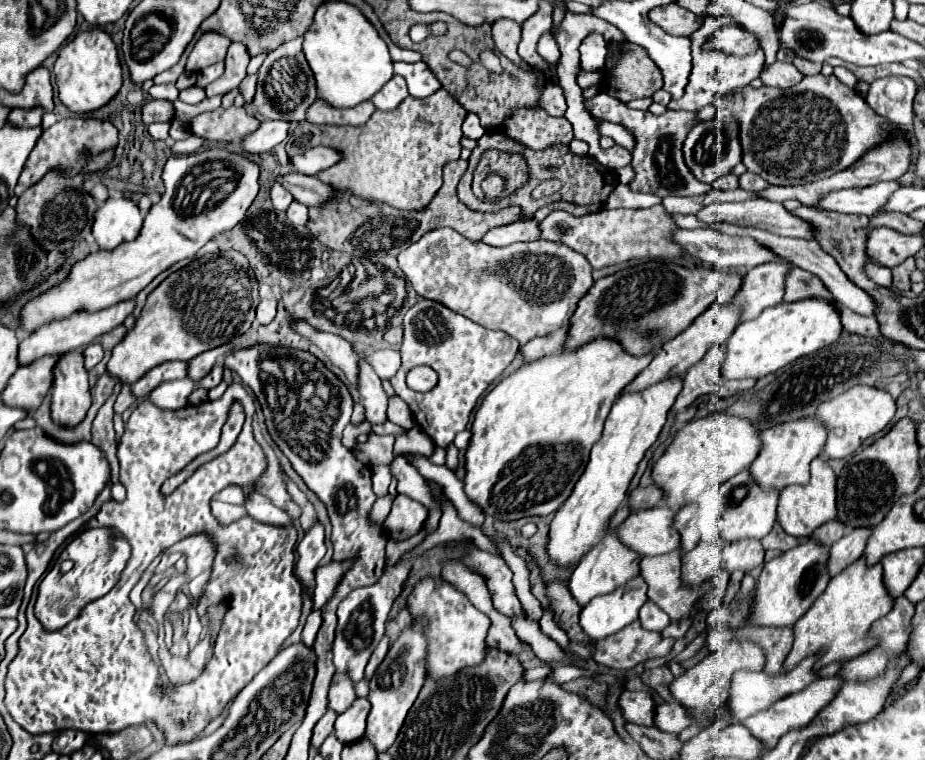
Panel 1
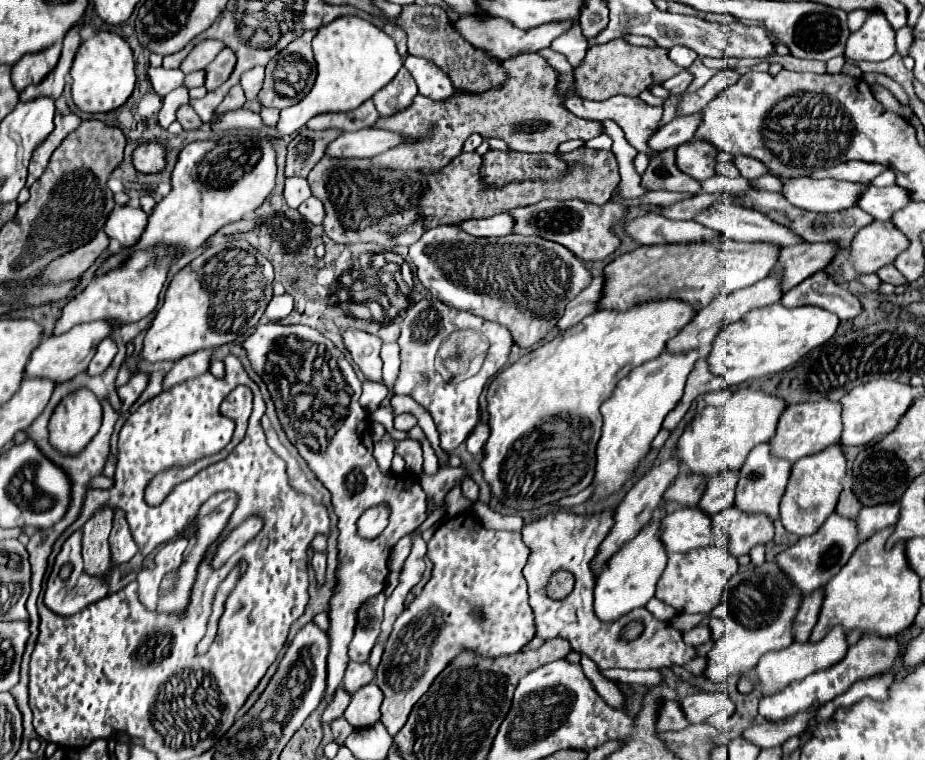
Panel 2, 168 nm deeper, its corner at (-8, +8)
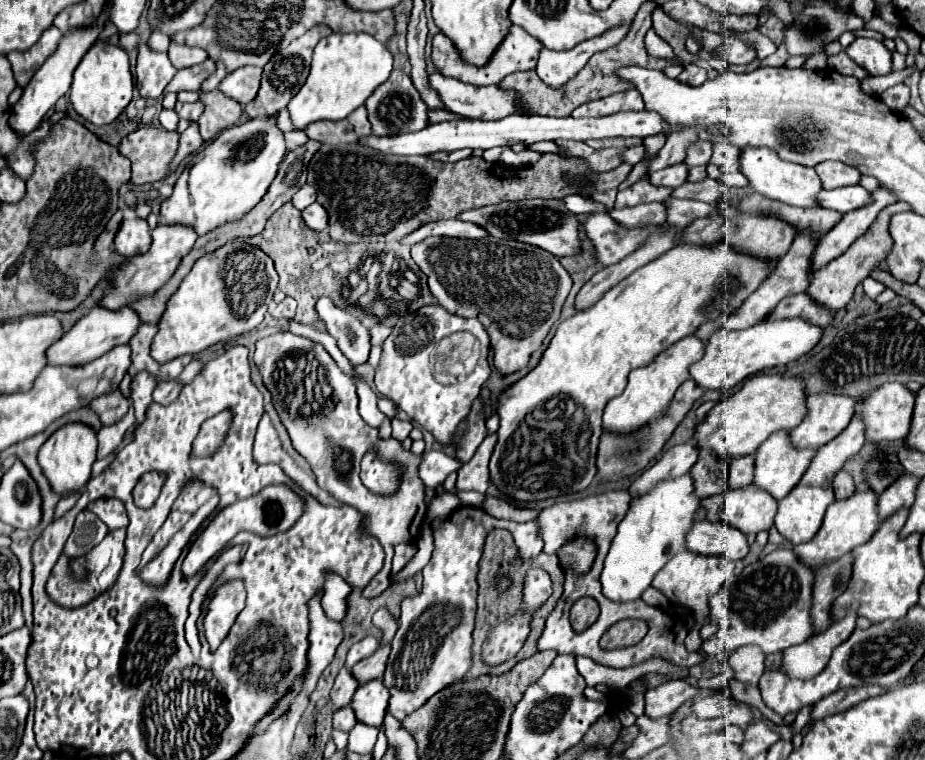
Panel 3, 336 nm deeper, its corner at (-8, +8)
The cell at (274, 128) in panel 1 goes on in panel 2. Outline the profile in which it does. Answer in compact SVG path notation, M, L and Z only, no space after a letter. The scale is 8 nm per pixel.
M340 16L320 26L312 40L312 48L318 68L316 84L302 102L280 112L276 130L282 136L300 130L316 114L348 112L358 108L380 88L384 88L402 68L402 56L396 52L394 40L390 40L380 28L368 20L362 20L360 16Z

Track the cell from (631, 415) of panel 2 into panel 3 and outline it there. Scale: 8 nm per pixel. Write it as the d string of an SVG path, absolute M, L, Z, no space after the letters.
M686 336L684 340L678 340L668 350L658 354L652 364L634 368L628 376L626 390L606 404L602 426L610 432L626 434L626 432L632 432L632 430L656 420L658 416L662 416L664 410L670 406L670 400L672 400L674 392L678 390L678 386L684 380L688 380L688 366L694 364L696 360L700 360L702 356L704 356L704 342L696 336Z

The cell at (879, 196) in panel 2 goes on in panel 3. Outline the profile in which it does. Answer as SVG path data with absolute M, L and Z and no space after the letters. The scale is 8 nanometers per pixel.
M844 186L844 188L834 188L834 190L822 190L820 192L820 208L828 208L828 210L836 210L836 212L850 212L856 210L860 206L870 204L870 192L864 190L862 186Z

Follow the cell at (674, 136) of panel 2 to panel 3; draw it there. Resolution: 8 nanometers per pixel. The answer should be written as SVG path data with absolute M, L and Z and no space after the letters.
M636 146L636 148L628 148L622 152L622 162L634 166L636 162L640 162L644 158L644 146Z

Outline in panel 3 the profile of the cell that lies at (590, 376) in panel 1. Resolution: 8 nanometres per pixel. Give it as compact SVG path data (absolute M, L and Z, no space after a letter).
M716 242L712 246L680 244L610 288L600 302L562 320L550 346L544 350L540 364L500 396L498 444L490 458L492 484L496 484L502 494L520 502L546 500L586 490L596 476L596 450L602 434L604 406L626 388L630 370L650 364L674 342L694 334L700 324L716 320L720 314L736 312L754 288L772 274L774 264L776 260L754 260L754 256L748 256L726 242Z

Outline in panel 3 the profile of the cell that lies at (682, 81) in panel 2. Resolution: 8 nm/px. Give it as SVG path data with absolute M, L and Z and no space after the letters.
M688 64L688 66L684 66L678 80L684 84L690 84L690 86L700 86L706 82L706 70L698 68L696 64Z

